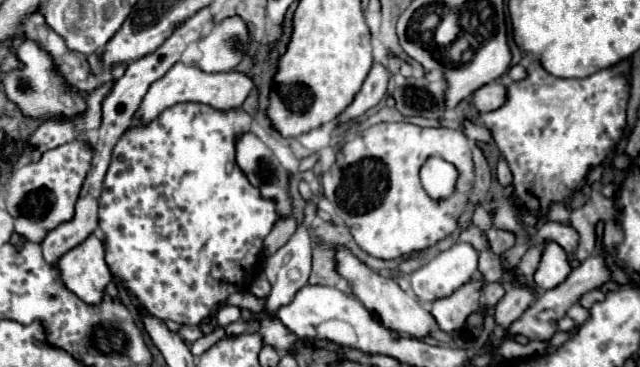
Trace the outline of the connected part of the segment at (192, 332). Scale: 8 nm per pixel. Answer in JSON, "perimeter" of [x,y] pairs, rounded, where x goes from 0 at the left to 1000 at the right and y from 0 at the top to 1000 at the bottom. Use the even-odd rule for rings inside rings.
{"perimeter":[[[297,886],[283,888],[280,910],[288,926],[294,929],[295,935],[302,935],[319,913],[309,888]]]}

